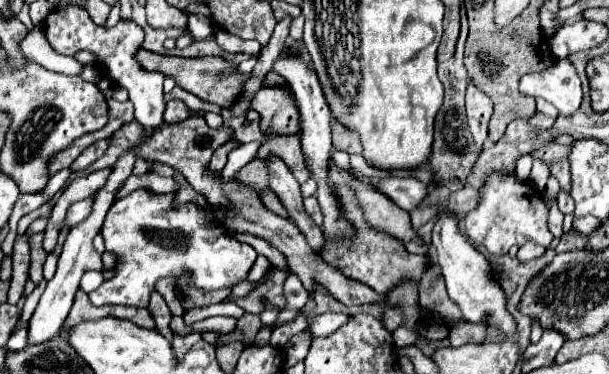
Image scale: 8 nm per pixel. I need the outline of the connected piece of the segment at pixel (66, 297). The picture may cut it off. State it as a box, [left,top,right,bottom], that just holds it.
[27,148,137,344]

